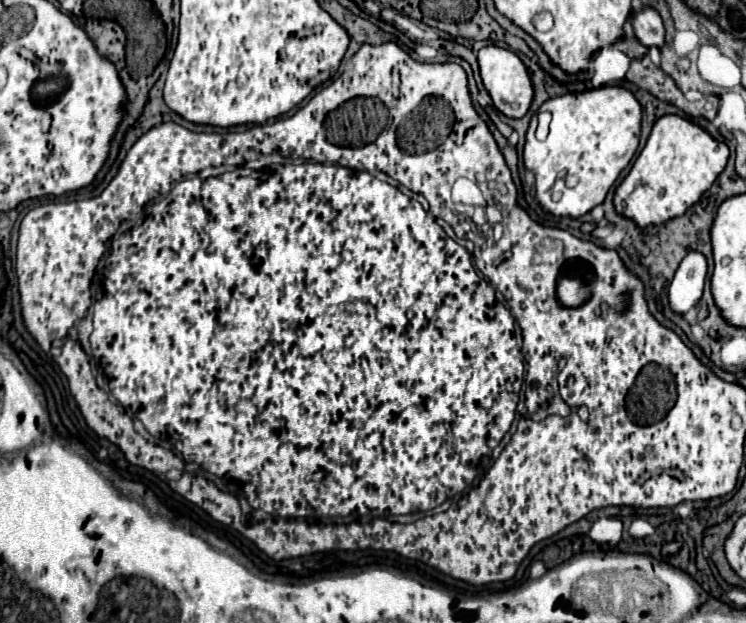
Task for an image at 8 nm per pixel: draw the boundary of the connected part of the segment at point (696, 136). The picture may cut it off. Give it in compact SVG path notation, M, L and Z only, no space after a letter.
M666 114L656 120L652 134L636 158L630 174L616 188L616 212L632 218L638 226L660 224L680 216L712 186L724 170L728 156L728 146L716 142L704 128L688 118Z

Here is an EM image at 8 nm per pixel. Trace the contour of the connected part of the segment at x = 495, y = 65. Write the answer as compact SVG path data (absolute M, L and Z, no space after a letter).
M484 46L478 52L478 64L480 64L480 76L482 82L492 96L494 106L504 112L508 118L522 118L526 116L532 100L534 100L534 86L532 86L532 76L528 68L522 64L522 60L508 48L500 46Z

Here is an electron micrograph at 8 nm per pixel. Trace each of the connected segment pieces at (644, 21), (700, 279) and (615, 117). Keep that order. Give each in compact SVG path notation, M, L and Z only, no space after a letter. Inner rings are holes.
M640 6L640 10L634 10L632 16L632 28L636 38L644 46L662 46L664 44L664 24L656 8L652 6Z
M690 252L690 256L682 260L668 288L672 310L684 314L698 304L704 290L706 270L708 270L706 258L700 252Z
M604 86L596 90L586 90L578 94L566 94L558 98L546 100L540 110L552 112L552 124L550 134L546 140L536 140L534 132L538 126L538 118L534 116L526 134L526 146L524 146L524 164L528 170L536 176L536 198L554 216L572 216L580 218L588 214L592 208L600 206L622 170L632 162L638 142L640 142L640 124L642 124L642 106L636 100L636 96L622 88L622 86ZM566 176L576 176L578 184L574 188L566 186Z

